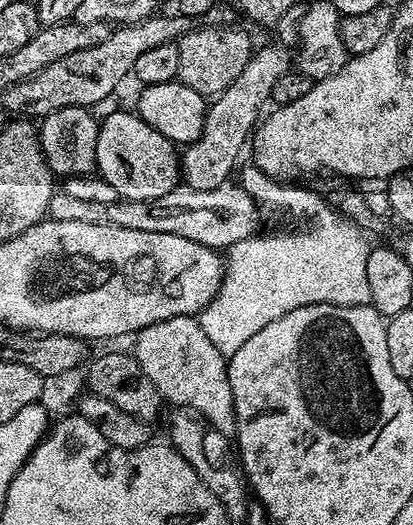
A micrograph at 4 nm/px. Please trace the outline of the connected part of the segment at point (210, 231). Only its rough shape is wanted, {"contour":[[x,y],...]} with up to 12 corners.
{"contour":[[238,183],[153,200],[50,198],[55,221],[177,234],[216,250],[256,235]]}

